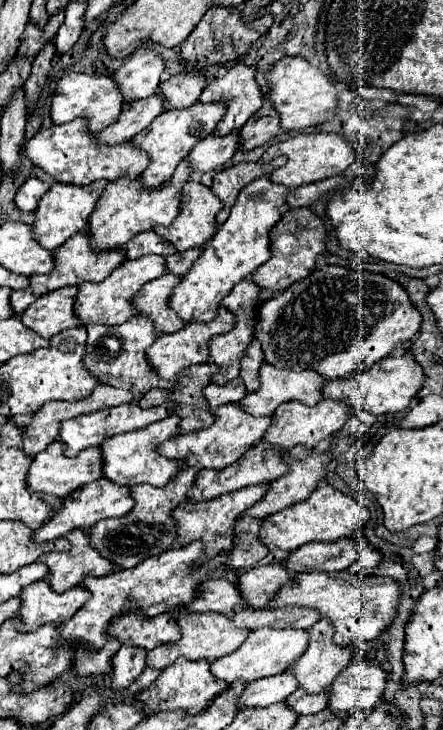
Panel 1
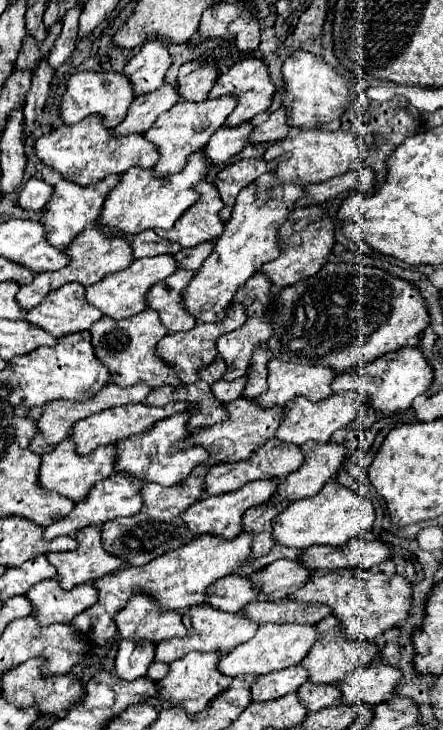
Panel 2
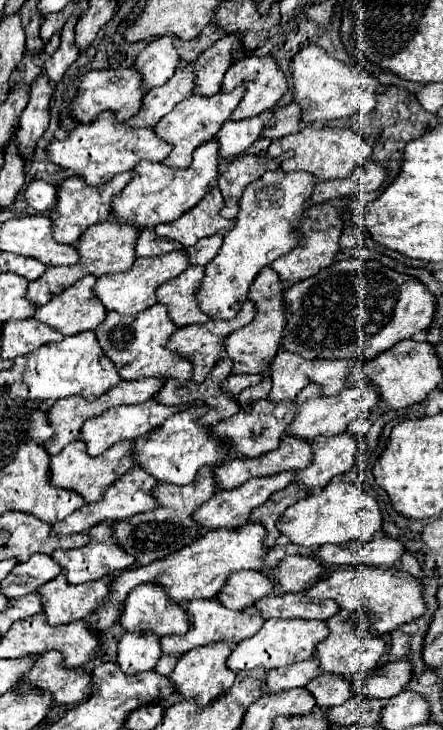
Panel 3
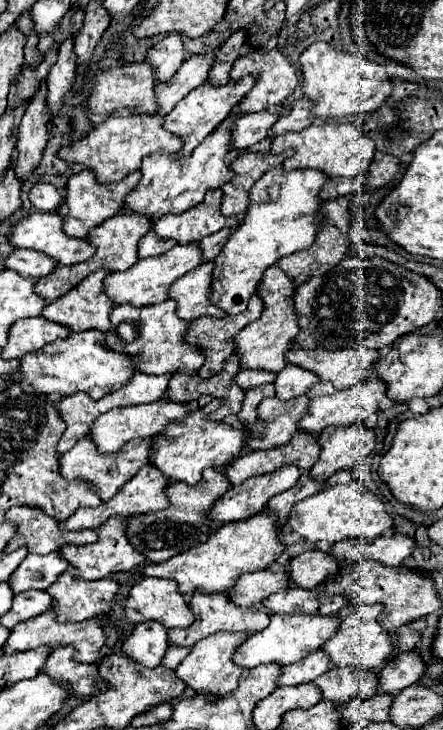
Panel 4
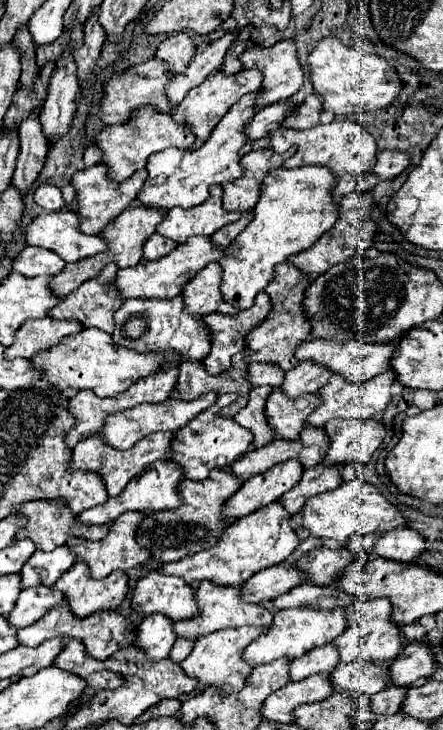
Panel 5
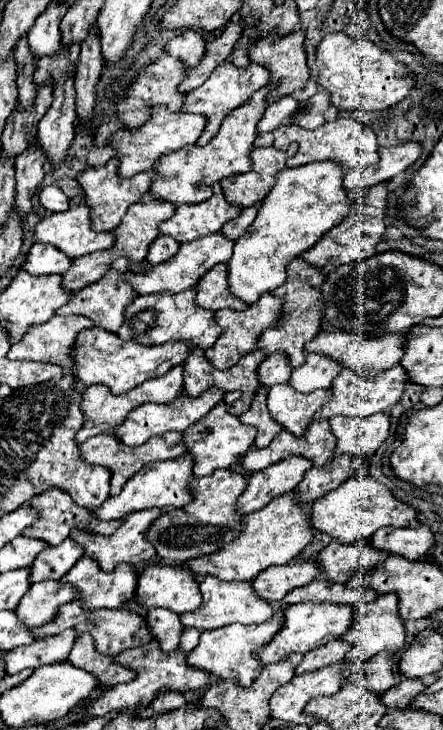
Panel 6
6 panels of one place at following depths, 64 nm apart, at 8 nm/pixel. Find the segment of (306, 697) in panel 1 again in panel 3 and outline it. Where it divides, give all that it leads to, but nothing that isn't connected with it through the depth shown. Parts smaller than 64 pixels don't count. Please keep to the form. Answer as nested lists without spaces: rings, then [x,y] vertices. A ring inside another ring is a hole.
[[[316,676],[306,684],[306,690],[316,698],[316,704],[322,708],[332,708],[344,704],[352,692],[348,692],[350,676]]]

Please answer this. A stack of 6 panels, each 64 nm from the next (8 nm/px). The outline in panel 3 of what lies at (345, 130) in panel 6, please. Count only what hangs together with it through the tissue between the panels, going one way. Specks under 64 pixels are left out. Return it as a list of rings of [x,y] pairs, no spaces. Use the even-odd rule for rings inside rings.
[[[304,126],[296,134],[288,134],[284,138],[278,138],[270,144],[268,156],[276,158],[286,150],[294,150],[294,156],[282,162],[284,172],[292,170],[302,170],[314,174],[318,180],[334,180],[334,178],[348,178],[354,174],[358,166],[362,166],[370,156],[372,148],[366,144],[362,136],[358,136],[352,128],[314,128],[314,126]]]

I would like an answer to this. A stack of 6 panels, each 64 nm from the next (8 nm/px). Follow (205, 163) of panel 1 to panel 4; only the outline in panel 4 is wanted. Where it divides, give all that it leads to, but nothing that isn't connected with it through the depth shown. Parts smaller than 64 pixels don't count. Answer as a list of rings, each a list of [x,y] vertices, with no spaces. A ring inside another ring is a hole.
[[[280,110],[270,112],[254,112],[254,114],[244,114],[240,120],[234,122],[232,130],[232,148],[244,150],[250,148],[252,144],[264,140],[270,134],[272,124],[276,124],[276,116],[280,116]]]

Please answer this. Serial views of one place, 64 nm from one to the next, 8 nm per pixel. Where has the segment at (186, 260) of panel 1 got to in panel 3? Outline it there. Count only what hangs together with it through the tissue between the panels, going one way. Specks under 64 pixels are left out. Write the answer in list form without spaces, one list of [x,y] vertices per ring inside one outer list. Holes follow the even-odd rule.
[[[216,234],[216,236],[210,236],[210,238],[198,240],[192,248],[188,248],[192,264],[206,266],[218,254],[218,250],[222,246],[222,238],[224,238],[224,234]]]

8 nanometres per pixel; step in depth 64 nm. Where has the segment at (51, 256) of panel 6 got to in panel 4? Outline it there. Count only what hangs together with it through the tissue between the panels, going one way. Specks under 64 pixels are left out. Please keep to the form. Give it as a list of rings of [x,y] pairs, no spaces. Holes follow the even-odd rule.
[[[24,248],[14,250],[4,264],[4,268],[16,270],[20,276],[30,276],[30,278],[48,276],[56,266],[60,264],[56,264],[56,260],[52,260],[50,256],[44,256],[44,252],[32,252]]]

